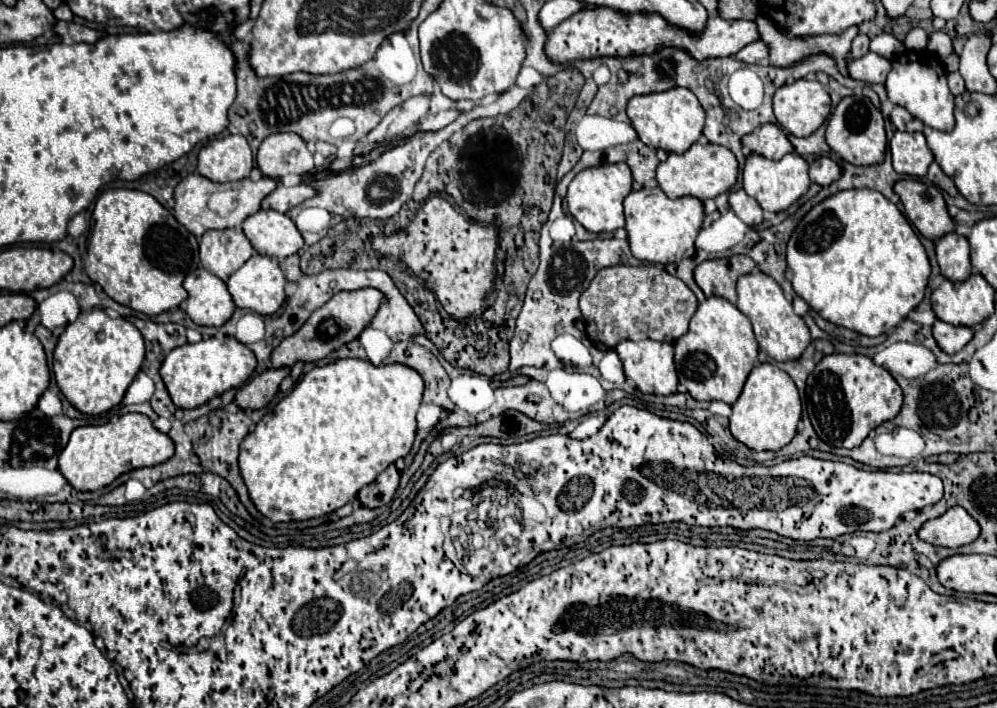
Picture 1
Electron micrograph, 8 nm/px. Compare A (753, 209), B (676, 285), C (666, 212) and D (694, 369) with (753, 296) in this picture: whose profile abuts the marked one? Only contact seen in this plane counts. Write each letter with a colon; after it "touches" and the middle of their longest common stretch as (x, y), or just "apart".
A: apart
B: apart
C: apart
D: touches (750, 323)

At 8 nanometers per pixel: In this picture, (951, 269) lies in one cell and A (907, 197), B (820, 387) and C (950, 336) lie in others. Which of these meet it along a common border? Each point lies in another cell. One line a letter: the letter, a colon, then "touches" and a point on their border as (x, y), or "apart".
A: touches (943, 235)
B: apart
C: apart

